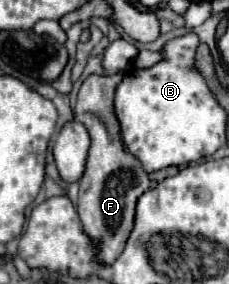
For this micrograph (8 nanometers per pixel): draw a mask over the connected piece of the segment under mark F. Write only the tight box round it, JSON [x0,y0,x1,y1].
[75,72,151,264]

